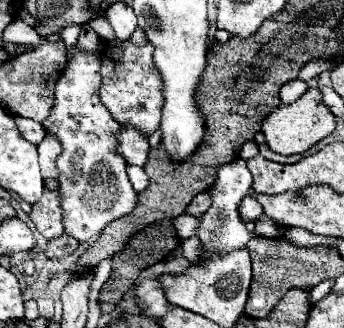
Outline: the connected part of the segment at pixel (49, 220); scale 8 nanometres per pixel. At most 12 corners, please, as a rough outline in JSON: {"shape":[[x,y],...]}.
{"shape":[[44,190],[30,218],[46,240],[64,232],[58,190]]}

